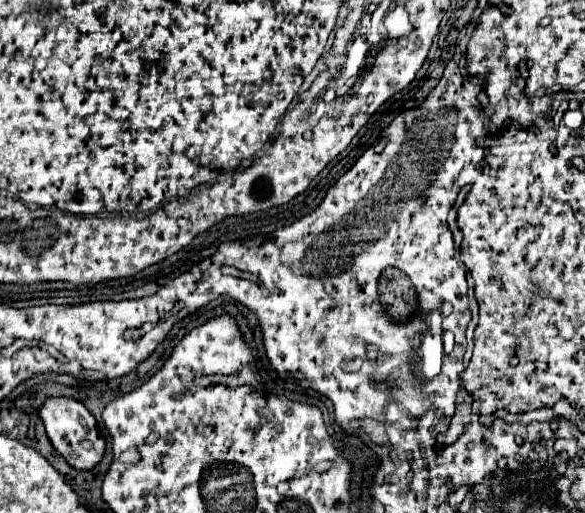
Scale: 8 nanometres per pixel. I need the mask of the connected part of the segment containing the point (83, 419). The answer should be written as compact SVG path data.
M48 397L40 407L40 419L46 427L48 439L52 441L54 449L76 469L92 469L104 455L104 439L96 429L96 419L90 411L72 397Z

